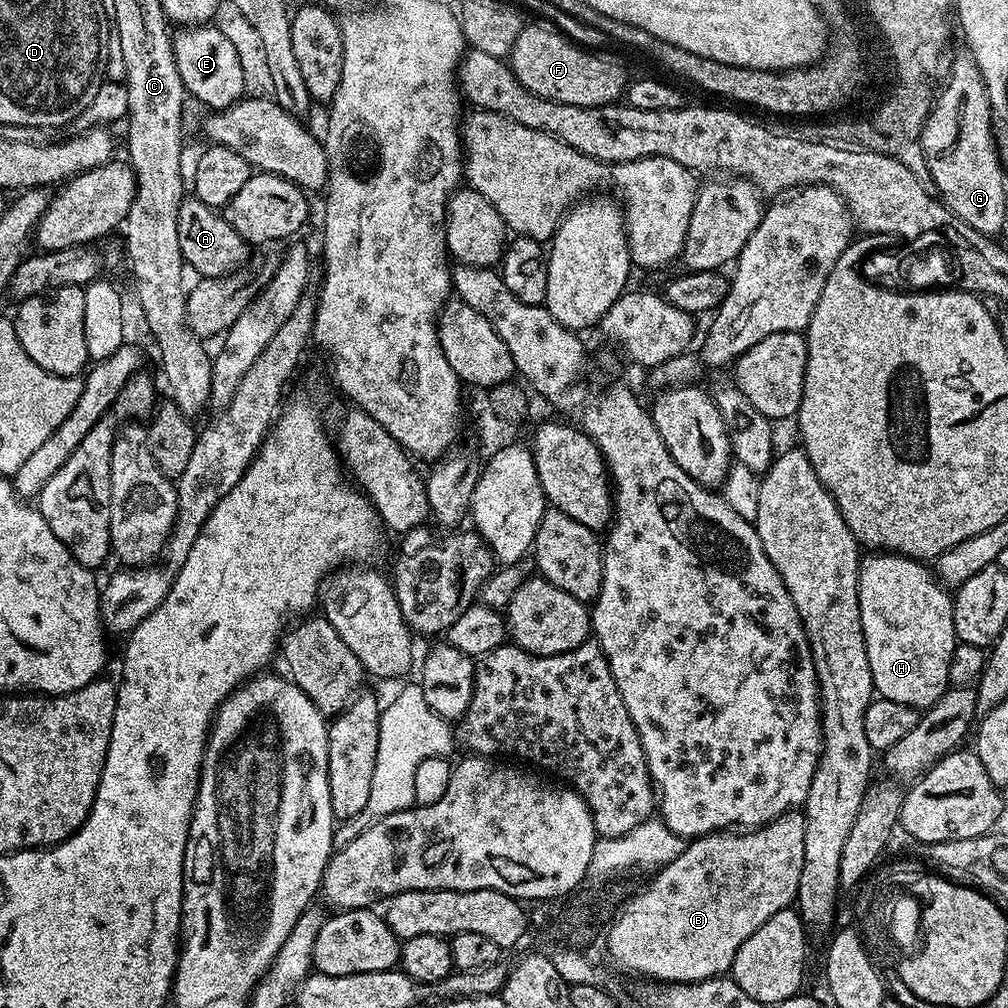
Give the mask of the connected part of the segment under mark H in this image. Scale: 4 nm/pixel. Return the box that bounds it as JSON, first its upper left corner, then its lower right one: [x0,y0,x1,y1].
[858,550,958,710]

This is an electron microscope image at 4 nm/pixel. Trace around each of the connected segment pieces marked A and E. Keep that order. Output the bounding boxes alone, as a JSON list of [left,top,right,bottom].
[[178,198,250,278],[175,26,245,110]]

